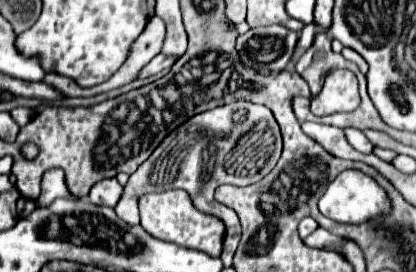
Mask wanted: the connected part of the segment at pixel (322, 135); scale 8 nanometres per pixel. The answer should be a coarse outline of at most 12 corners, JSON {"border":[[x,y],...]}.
{"border":[[303,122],[309,138],[329,154],[375,166],[371,156],[357,152],[341,128]]}

